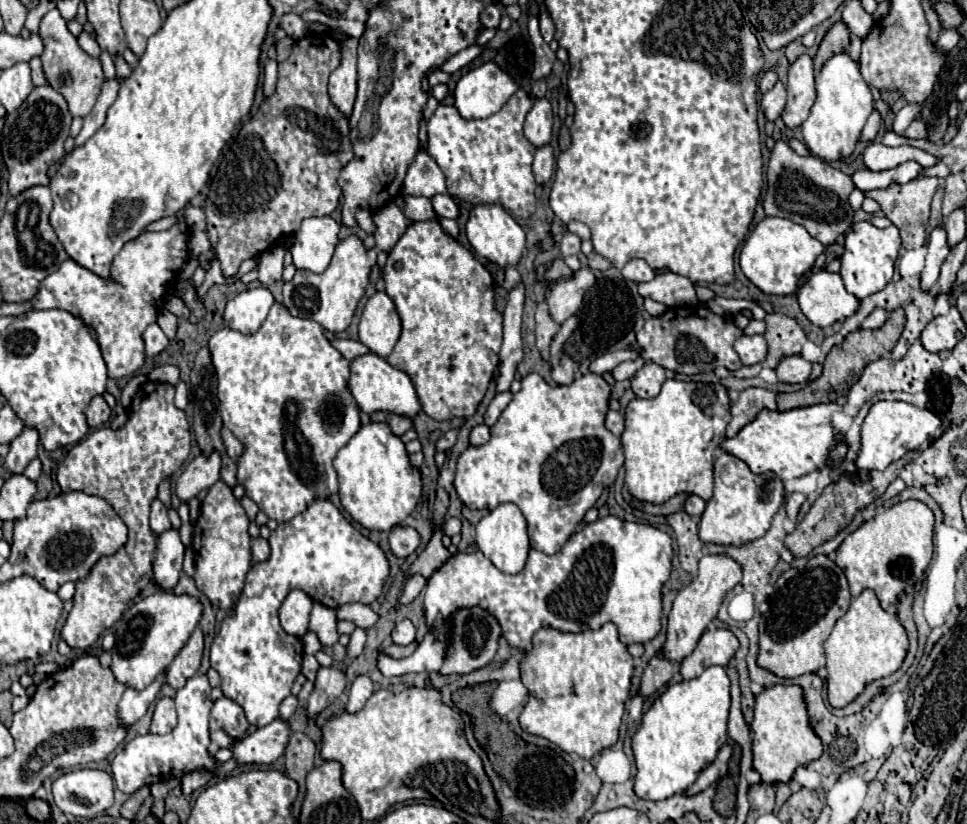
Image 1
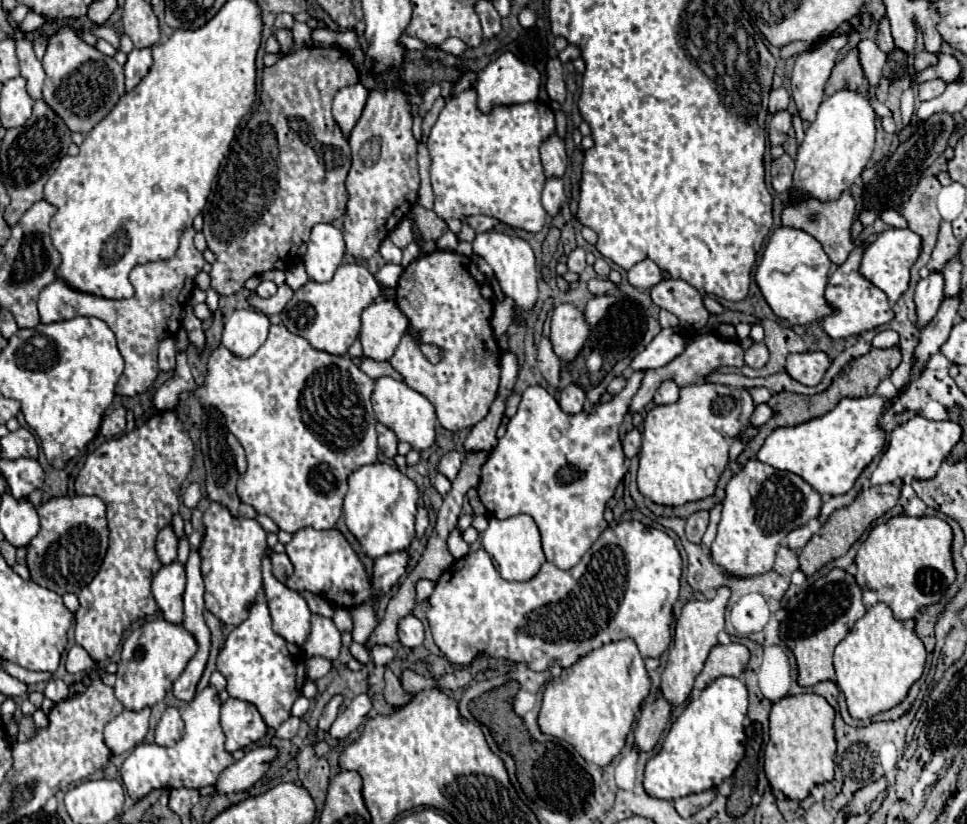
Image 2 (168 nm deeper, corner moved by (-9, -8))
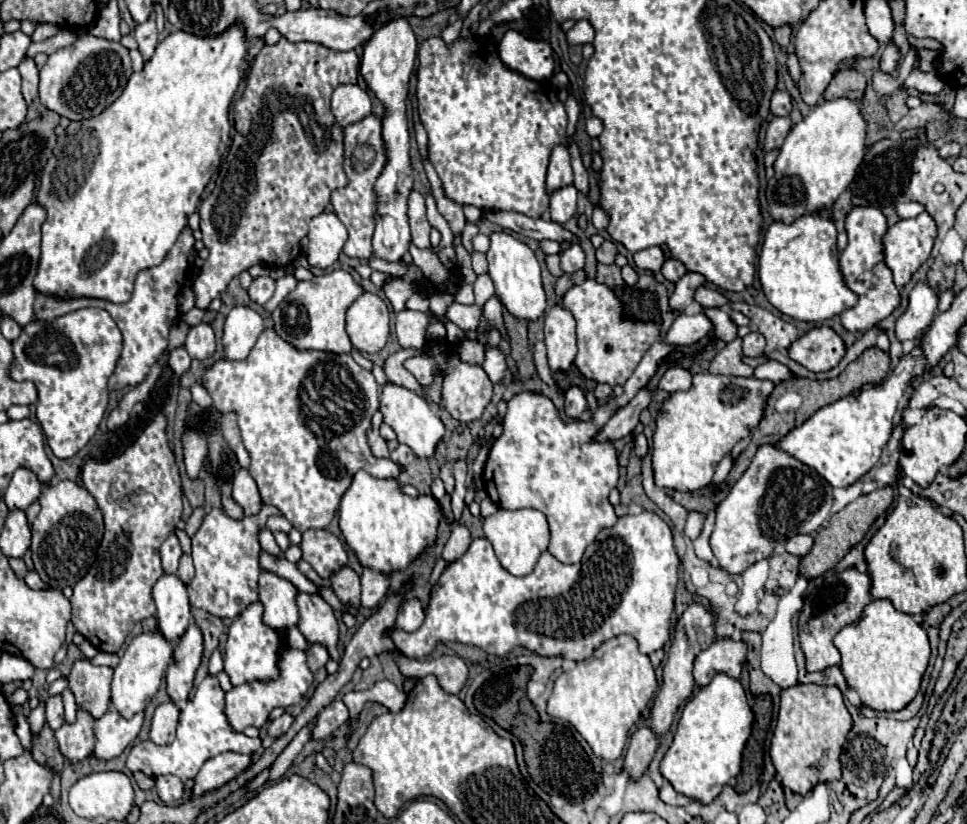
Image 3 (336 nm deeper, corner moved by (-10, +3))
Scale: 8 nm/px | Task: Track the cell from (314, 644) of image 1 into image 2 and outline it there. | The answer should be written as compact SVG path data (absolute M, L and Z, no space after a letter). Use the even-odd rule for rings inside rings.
M311 657L307 659L307 677L319 679L331 671L331 661L325 657Z

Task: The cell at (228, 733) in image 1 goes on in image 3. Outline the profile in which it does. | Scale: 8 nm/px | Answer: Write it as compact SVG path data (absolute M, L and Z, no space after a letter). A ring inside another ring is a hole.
M284 646L280 656L278 656L278 678L274 680L252 680L242 686L232 688L226 692L226 716L232 724L234 730L244 730L246 726L256 726L260 728L266 720L272 708L288 708L294 704L300 704L304 700L304 694L312 686L312 672L306 666L306 652L294 650L290 646Z

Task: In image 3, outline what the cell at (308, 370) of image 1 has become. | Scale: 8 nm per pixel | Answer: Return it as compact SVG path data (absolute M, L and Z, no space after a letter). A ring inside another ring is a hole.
M264 330L246 360L232 362L232 360L224 358L224 360L216 362L206 372L206 376L204 376L204 388L212 396L212 400L214 400L212 406L216 406L216 410L220 410L222 414L224 412L236 412L238 414L238 424L240 424L240 430L242 430L242 440L244 440L244 446L246 446L246 450L250 454L250 458L252 458L252 464L250 464L248 470L250 470L252 478L258 484L262 502L280 508L280 512L288 518L288 522L296 530L300 530L300 532L306 532L310 528L326 528L332 522L332 518L334 518L334 514L338 510L340 498L350 488L350 482L352 482L352 478L354 478L354 474L358 470L364 468L374 478L398 478L400 472L402 472L402 466L394 464L392 460L388 460L388 458L374 458L370 448L368 448L368 444L366 444L366 428L370 428L370 418L372 418L372 414L380 406L378 404L378 384L376 384L372 372L368 372L362 366L358 366L350 354L346 354L346 356L334 356L334 354L328 354L328 352L300 352L294 346L286 344L274 330Z

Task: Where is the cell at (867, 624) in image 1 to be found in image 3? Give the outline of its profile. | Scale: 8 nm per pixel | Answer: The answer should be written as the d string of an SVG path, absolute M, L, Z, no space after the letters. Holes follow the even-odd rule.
M872 600L858 622L844 626L834 640L842 654L842 674L872 710L902 710L918 694L930 658L926 630L910 614L898 612L890 600Z

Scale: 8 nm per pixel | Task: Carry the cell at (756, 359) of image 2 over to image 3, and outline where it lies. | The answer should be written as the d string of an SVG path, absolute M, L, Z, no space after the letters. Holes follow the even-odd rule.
M752 330L750 334L746 334L742 338L742 348L744 348L744 356L762 356L764 354L764 346L766 346L766 340L762 340L762 334Z

